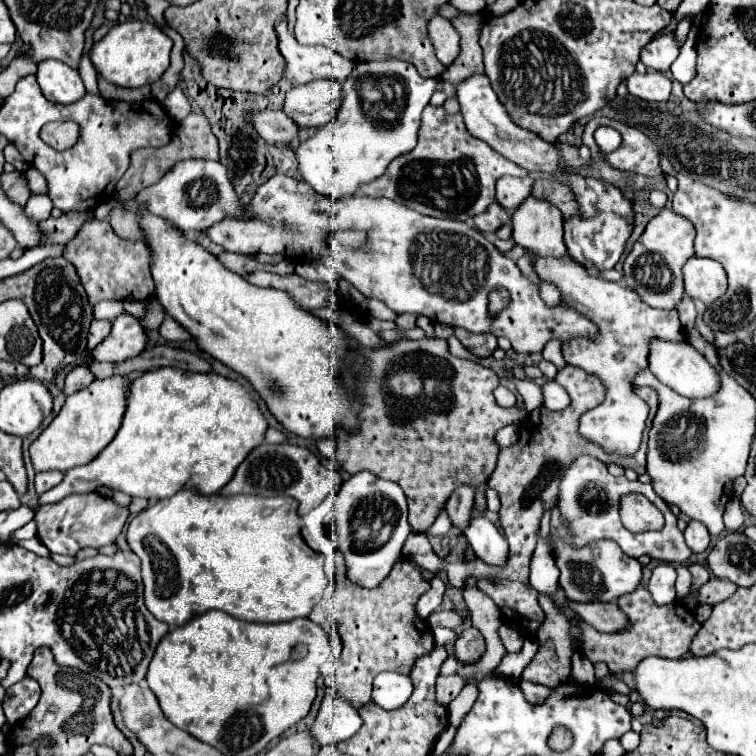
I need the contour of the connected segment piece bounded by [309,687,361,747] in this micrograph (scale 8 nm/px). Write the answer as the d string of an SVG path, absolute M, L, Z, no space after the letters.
M329 687L323 705L319 709L319 715L315 723L309 727L309 735L315 739L317 747L323 747L327 743L339 743L355 735L361 727L361 717L355 707L349 705L349 701L341 699L333 687Z

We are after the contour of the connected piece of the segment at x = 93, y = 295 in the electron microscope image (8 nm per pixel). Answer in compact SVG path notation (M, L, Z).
M87 219L81 231L67 243L63 257L77 267L81 283L95 305L103 299L149 299L155 293L155 283L151 277L149 249L143 241L127 241L115 235L107 221Z

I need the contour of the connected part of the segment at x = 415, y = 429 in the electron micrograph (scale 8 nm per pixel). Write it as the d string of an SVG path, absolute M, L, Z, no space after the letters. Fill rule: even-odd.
M397 339L385 349L361 349L359 353L367 359L367 365L347 361L343 371L339 371L339 383L343 383L349 391L359 391L361 411L353 433L345 427L335 427L335 441L339 447L339 455L335 457L349 475L371 471L381 479L401 485L409 501L409 523L413 531L423 533L435 521L443 503L457 485L479 485L491 477L499 453L495 433L501 427L525 421L529 413L519 407L499 407L493 397L493 389L499 385L497 373L467 359L453 357L445 339Z

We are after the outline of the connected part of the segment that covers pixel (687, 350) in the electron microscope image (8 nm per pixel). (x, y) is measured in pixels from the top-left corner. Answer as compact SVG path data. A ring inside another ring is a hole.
M655 339L651 343L649 353L649 371L665 385L669 385L675 393L689 397L689 399L701 399L707 395L715 395L719 391L719 373L709 361L693 349L689 343L665 343L661 339Z

